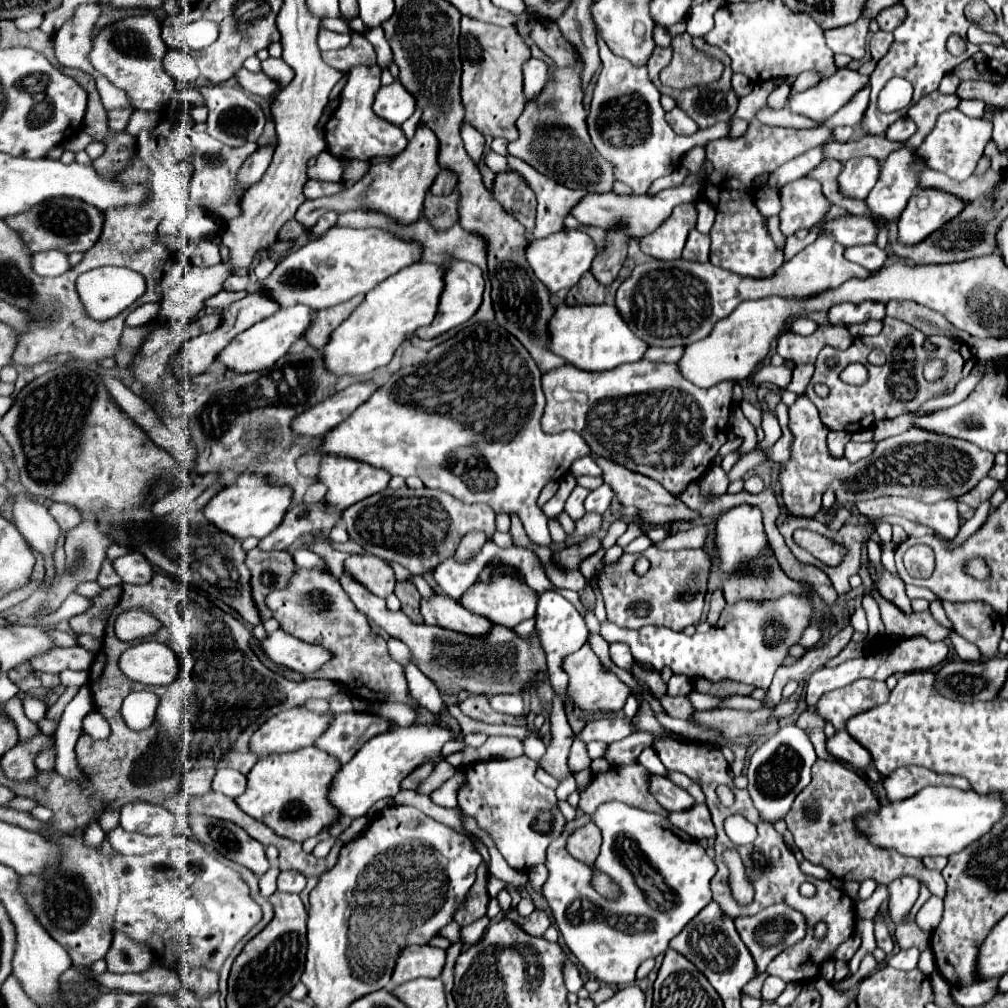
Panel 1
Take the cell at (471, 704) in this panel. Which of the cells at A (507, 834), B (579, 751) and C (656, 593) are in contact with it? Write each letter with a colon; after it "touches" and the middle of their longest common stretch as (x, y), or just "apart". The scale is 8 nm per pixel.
A: apart
B: apart
C: apart

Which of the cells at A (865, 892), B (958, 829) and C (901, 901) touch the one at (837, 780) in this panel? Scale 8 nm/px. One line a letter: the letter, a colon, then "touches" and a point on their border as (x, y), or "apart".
A: touches (871, 879)
B: touches (873, 844)
C: touches (905, 876)

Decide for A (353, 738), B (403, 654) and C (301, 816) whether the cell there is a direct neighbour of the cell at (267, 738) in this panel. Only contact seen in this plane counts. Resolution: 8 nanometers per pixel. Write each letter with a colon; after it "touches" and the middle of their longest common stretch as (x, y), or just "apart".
A: touches (324, 730)
B: apart
C: touches (287, 752)

